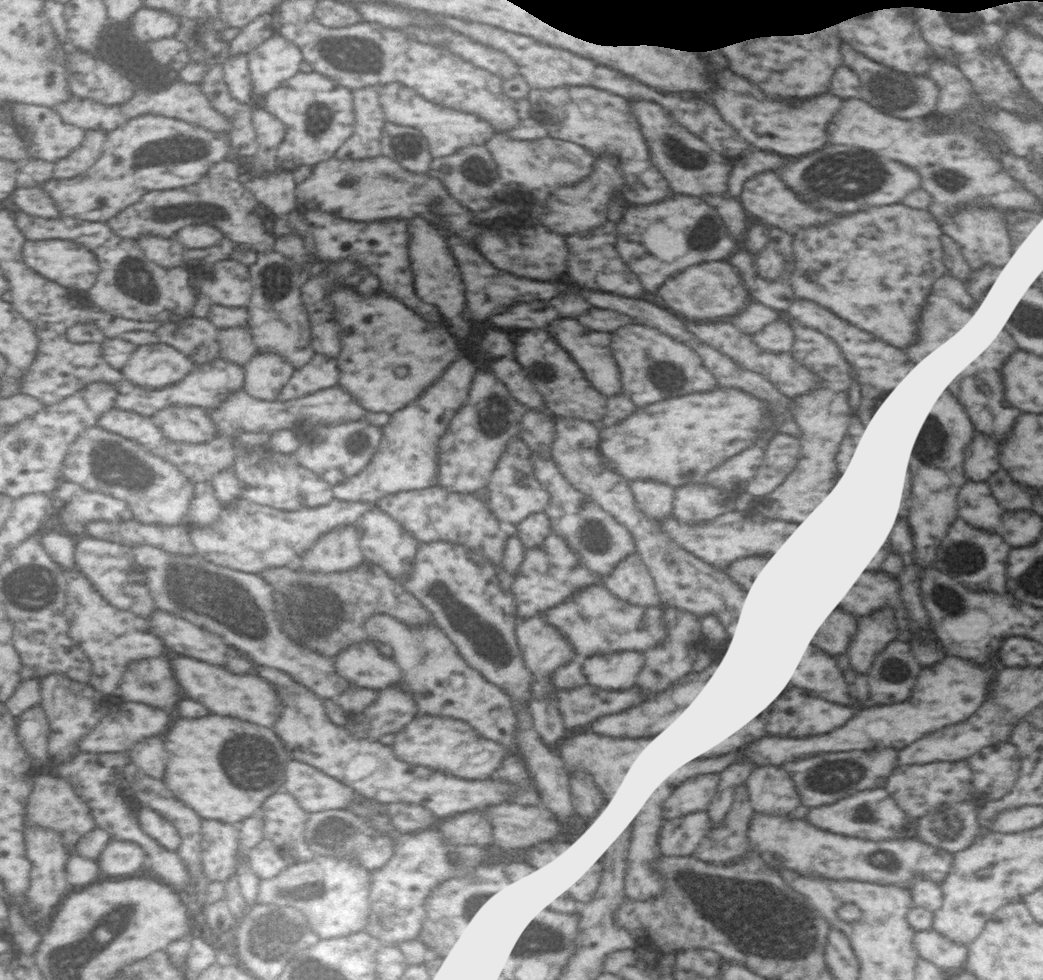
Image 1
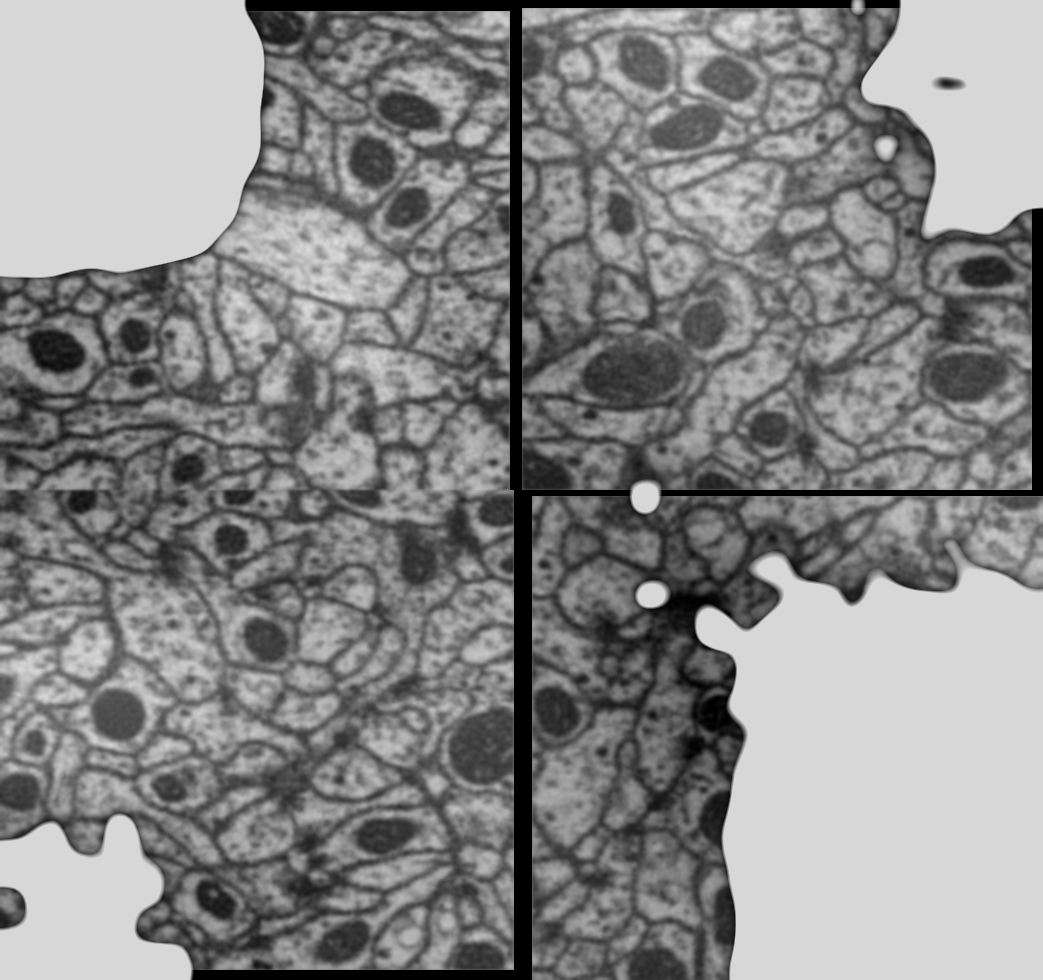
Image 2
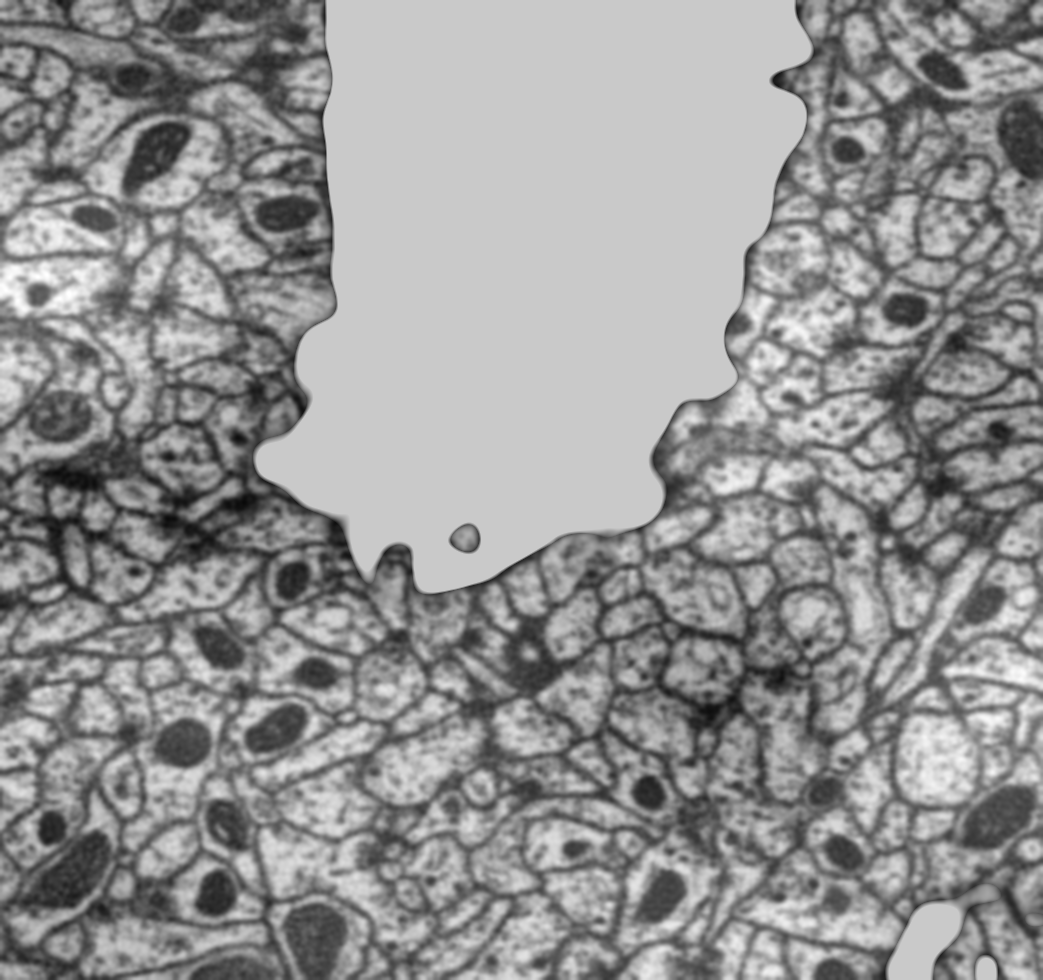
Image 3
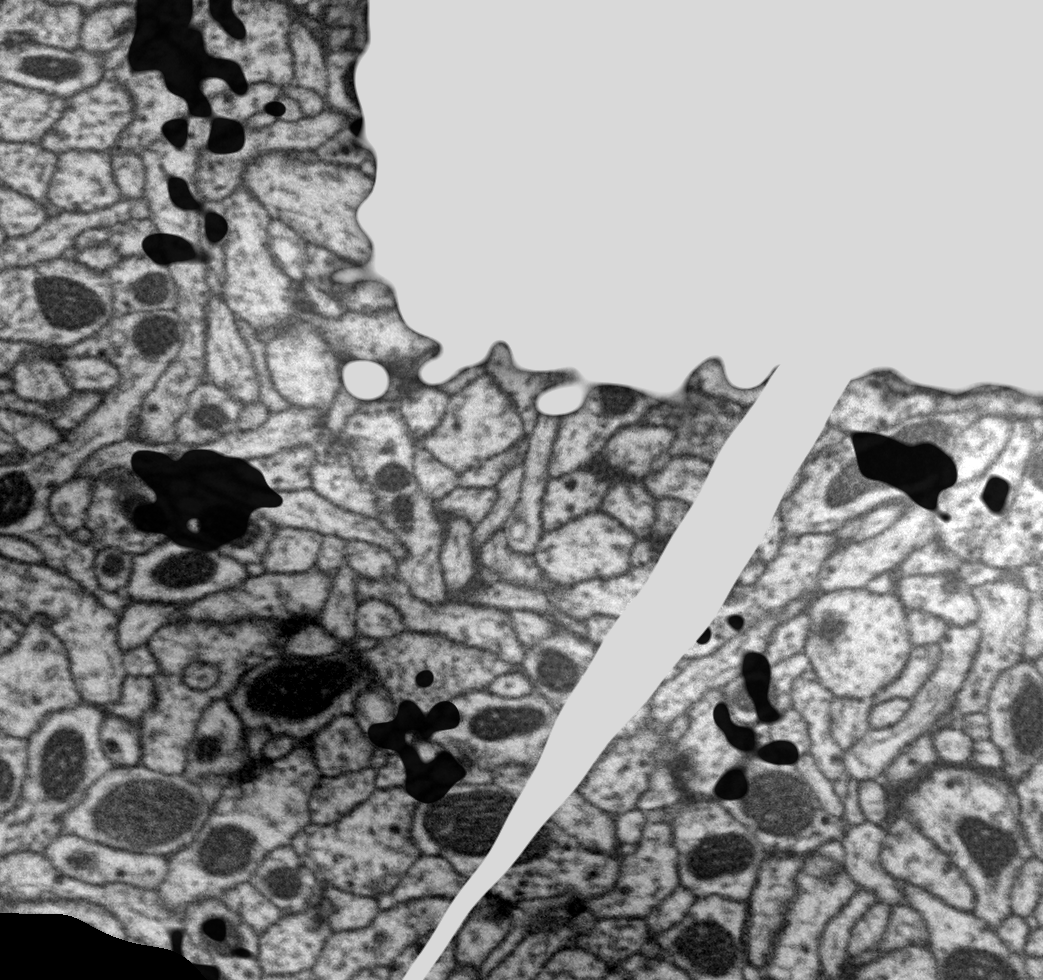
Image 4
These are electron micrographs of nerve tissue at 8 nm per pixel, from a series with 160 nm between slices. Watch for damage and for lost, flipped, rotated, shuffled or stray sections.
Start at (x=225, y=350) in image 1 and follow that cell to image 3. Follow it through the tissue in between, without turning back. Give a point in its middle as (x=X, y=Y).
(x=936, y=274)

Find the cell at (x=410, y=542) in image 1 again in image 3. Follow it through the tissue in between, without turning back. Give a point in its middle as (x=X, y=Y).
(x=785, y=479)

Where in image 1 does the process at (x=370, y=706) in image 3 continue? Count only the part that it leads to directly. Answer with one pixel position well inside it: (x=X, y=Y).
(x=772, y=791)

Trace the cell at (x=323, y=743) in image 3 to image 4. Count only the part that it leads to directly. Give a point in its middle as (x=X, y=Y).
(x=136, y=625)

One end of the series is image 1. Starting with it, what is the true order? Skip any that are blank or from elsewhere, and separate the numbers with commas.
1, 4, 2, 3

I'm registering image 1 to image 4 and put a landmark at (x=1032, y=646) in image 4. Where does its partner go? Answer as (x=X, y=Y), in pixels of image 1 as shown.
(x=38, y=760)

